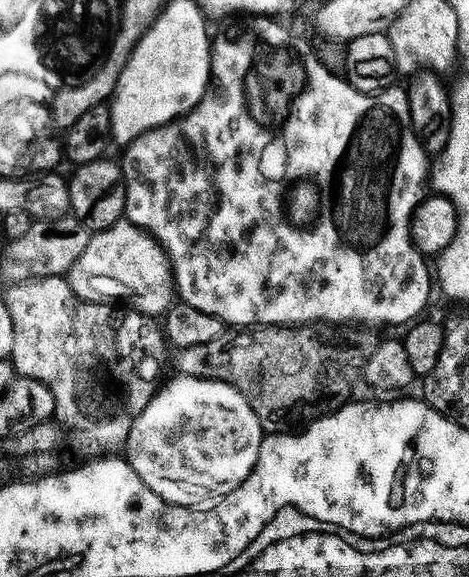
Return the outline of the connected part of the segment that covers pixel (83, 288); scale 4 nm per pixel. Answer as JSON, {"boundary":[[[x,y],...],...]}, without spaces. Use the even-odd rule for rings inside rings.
{"boundary":[[[121,220],[108,230],[93,233],[86,252],[82,252],[79,260],[72,265],[71,270],[66,275],[66,281],[81,300],[121,298],[124,302],[132,302],[131,309],[145,316],[151,316],[151,314],[167,315],[174,305],[174,299],[172,299],[172,294],[174,298],[174,279],[168,253],[151,234],[147,234],[145,230],[139,230],[136,225],[127,220]]]}

